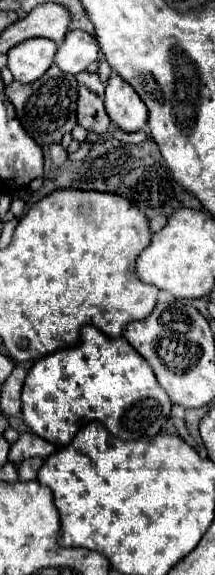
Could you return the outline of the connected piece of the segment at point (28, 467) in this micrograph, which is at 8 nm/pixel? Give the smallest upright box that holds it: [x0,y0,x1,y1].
[17,458,43,482]

